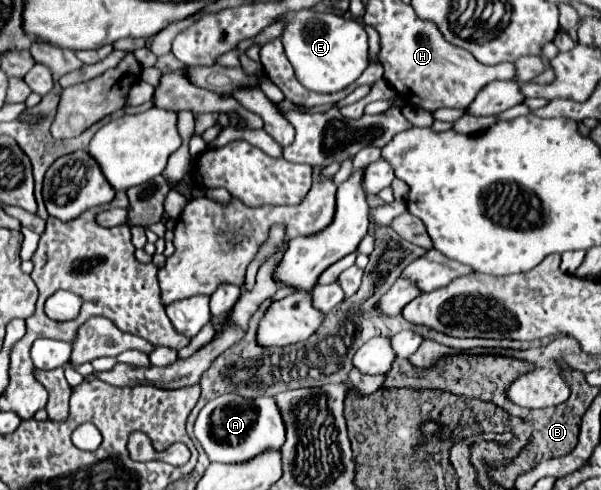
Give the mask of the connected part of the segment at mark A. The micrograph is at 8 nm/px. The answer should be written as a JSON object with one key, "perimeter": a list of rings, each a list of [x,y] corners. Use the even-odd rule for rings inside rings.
{"perimeter":[[[222,394],[200,410],[194,424],[194,434],[210,462],[242,464],[244,460],[252,460],[252,456],[260,456],[260,452],[268,452],[268,448],[282,448],[284,422],[272,398],[262,396],[256,400],[246,400],[240,394]]]}

